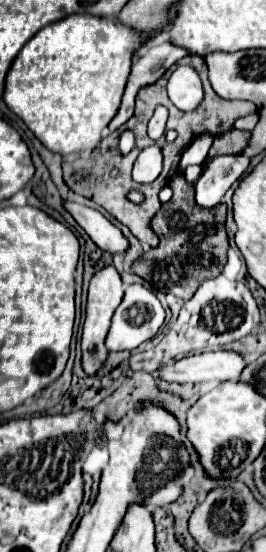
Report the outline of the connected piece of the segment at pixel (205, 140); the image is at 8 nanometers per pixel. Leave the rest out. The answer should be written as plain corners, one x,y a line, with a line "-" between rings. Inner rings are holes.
201,134
201,136
195,138
191,146
183,152
179,163
179,169
183,171
189,165
201,166
208,155
213,141
214,136
212,134

